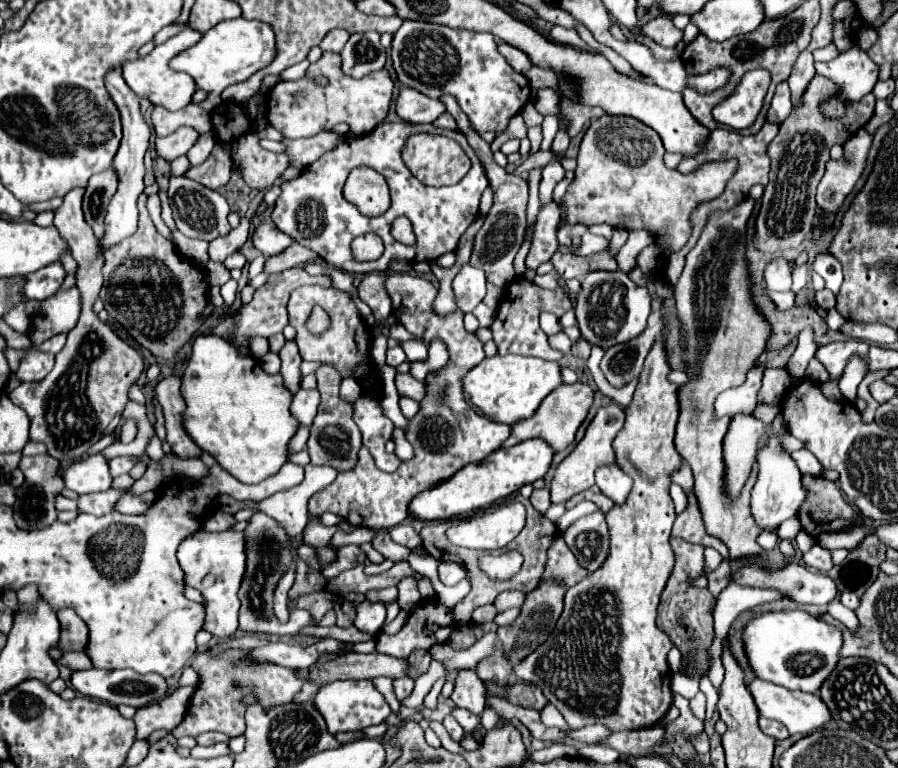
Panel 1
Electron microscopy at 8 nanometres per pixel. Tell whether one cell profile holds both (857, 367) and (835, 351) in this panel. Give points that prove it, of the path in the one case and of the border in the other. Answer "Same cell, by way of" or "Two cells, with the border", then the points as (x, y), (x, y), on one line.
Two cells, with the border (839, 383), (844, 368), (847, 366), (848, 360), (853, 355), (859, 354), (862, 358), (865, 358), (867, 361), (869, 361)

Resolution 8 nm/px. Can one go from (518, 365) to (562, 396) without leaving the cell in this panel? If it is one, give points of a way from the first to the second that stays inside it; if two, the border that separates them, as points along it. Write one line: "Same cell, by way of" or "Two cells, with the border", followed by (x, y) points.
Two cells, with the border (511, 426), (524, 418), (531, 418), (536, 413), (536, 410), (539, 409), (544, 398), (547, 398), (548, 394), (551, 394), (563, 383)

